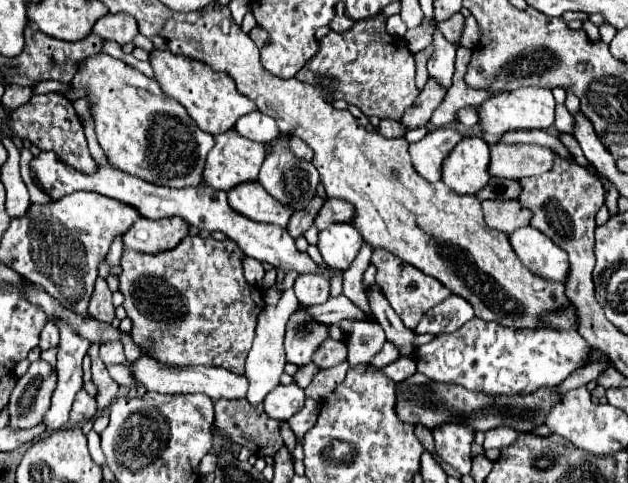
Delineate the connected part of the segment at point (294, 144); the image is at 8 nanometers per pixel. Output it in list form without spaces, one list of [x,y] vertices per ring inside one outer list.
[[[295,136],[289,138],[287,146],[289,146],[289,150],[295,154],[295,158],[299,158],[299,160],[311,160],[311,158],[313,158],[313,152],[309,150],[309,146],[307,146],[303,140],[295,138]]]

